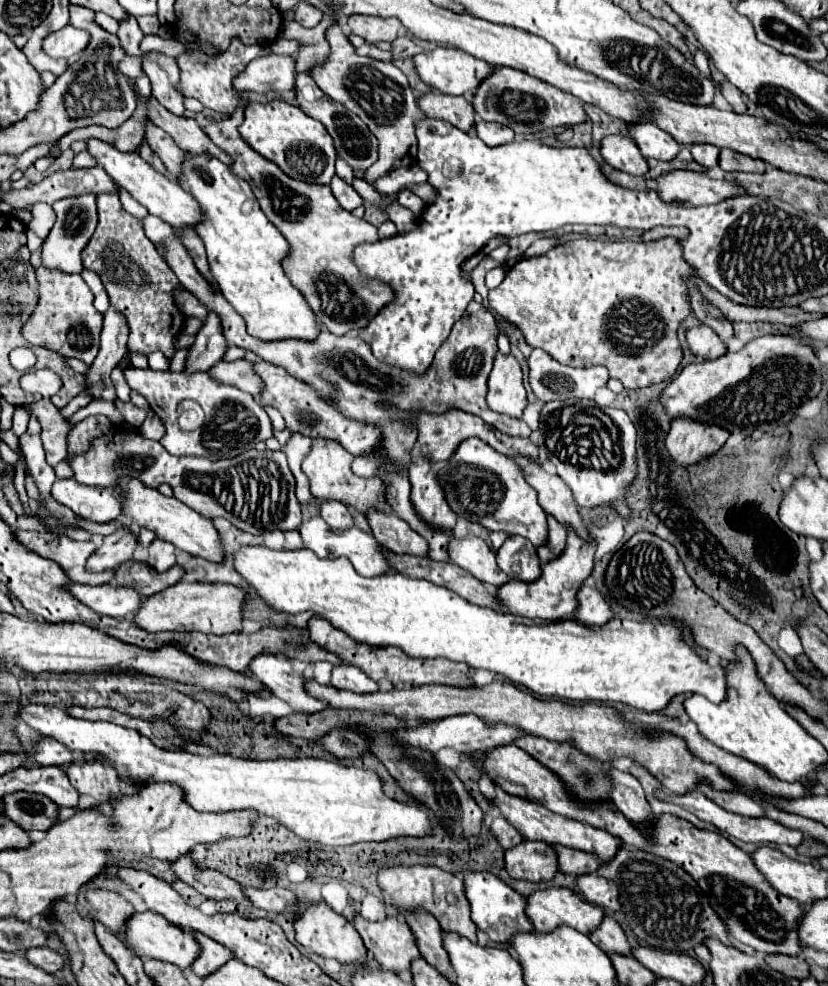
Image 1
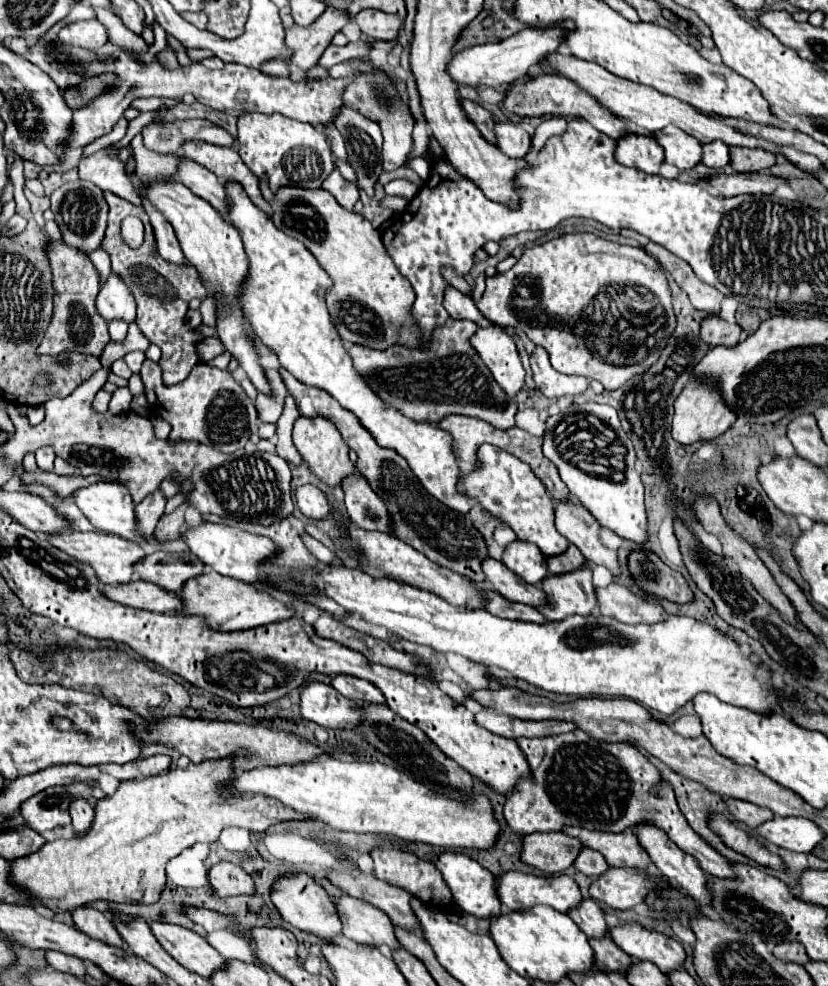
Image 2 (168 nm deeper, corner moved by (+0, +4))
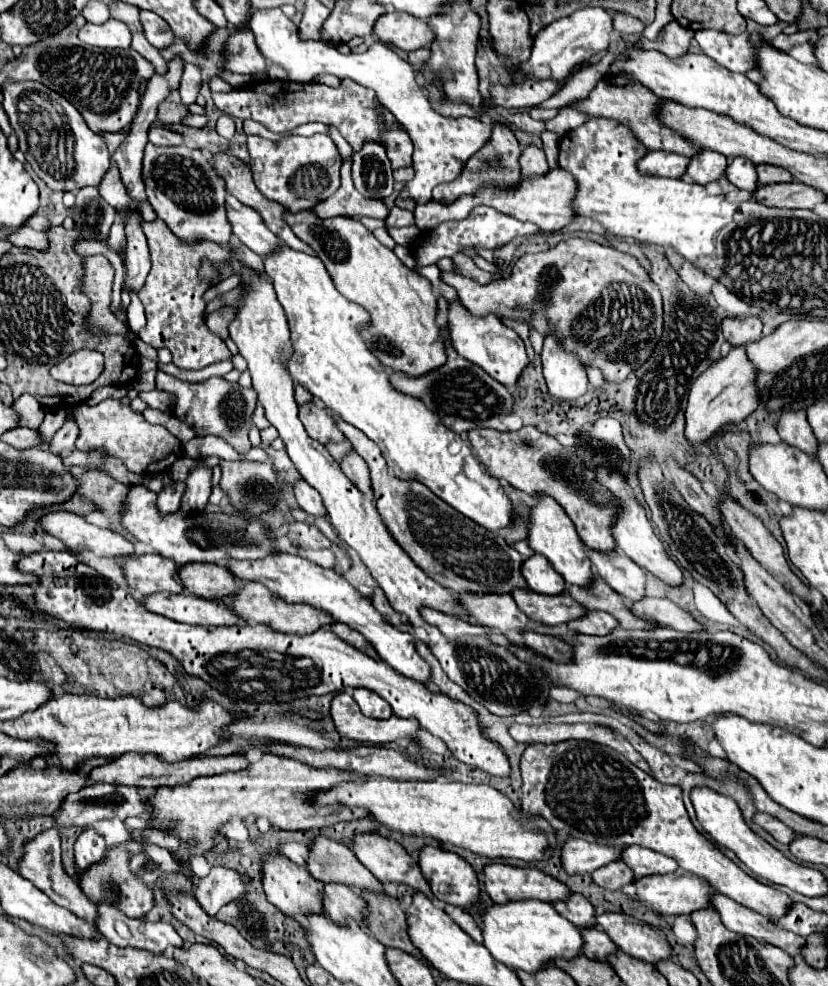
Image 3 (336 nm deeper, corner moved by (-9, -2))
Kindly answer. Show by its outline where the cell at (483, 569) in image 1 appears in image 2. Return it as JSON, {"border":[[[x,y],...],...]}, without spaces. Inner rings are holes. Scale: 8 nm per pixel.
{"border":[[[496,559],[482,561],[482,569],[488,585],[512,603],[524,603],[530,607],[542,607],[546,603],[546,593],[538,585],[528,585],[516,573],[506,569],[504,563]]]}

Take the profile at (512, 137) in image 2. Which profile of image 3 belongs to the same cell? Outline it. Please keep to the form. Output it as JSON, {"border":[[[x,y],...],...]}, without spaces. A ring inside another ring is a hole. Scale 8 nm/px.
{"border":[[[533,143],[523,147],[523,153],[519,157],[519,165],[521,165],[523,175],[543,175],[549,169],[543,149],[535,147]]]}

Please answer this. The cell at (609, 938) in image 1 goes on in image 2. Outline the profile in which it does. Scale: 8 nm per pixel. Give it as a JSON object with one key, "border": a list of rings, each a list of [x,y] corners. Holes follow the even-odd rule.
{"border":[[[584,899],[582,903],[578,903],[578,907],[570,909],[568,915],[588,937],[604,937],[608,933],[604,913],[594,899]]]}

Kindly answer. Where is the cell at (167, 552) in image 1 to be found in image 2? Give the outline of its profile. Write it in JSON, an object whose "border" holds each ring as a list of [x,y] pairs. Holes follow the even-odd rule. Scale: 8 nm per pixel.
{"border":[[[182,503],[178,509],[174,509],[172,513],[166,513],[160,521],[158,521],[158,527],[154,531],[156,539],[160,543],[172,543],[180,537],[180,529],[186,527],[186,521],[184,521],[184,509],[186,509],[188,503]]]}

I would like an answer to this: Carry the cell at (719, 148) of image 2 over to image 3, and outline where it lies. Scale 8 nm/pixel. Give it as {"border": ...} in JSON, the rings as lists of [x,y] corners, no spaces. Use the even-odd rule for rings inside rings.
{"border":[[[735,157],[729,165],[727,165],[727,171],[725,171],[727,179],[739,187],[739,189],[745,189],[745,191],[753,191],[757,187],[757,175],[755,175],[755,165],[749,161],[749,159],[739,159]]]}

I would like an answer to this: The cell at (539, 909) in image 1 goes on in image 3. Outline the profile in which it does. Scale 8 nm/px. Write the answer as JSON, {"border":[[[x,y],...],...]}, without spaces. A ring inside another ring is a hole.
{"border":[[[493,863],[483,871],[483,883],[487,895],[495,903],[539,899],[547,903],[565,901],[571,891],[565,883],[549,877],[539,869],[519,869],[511,865]]]}

